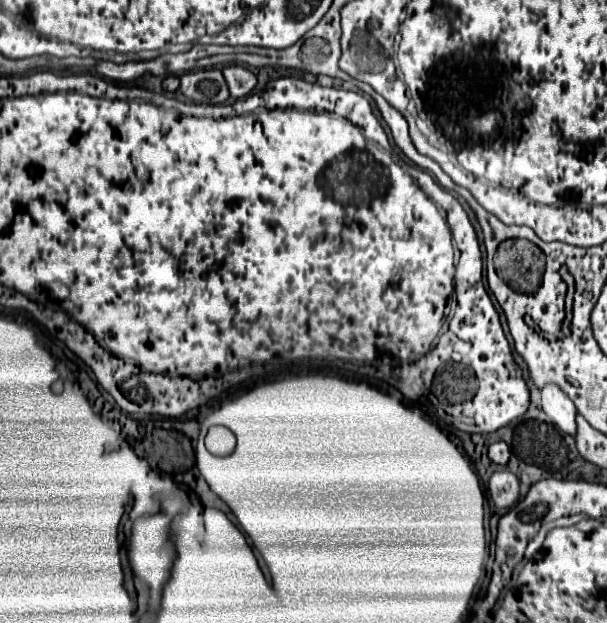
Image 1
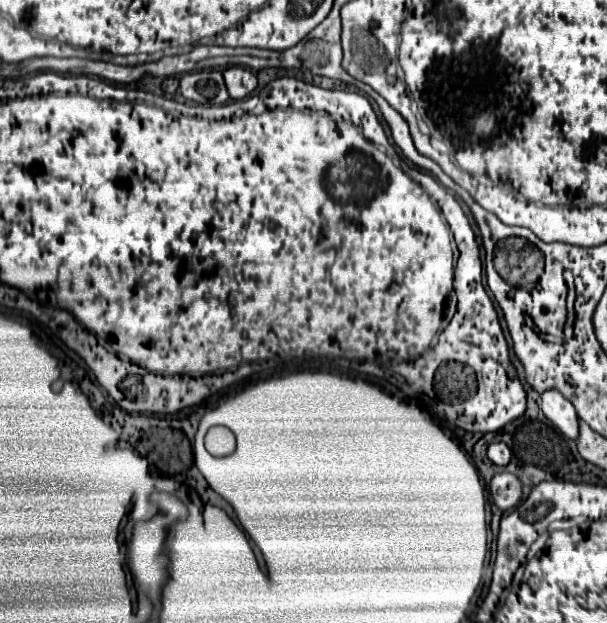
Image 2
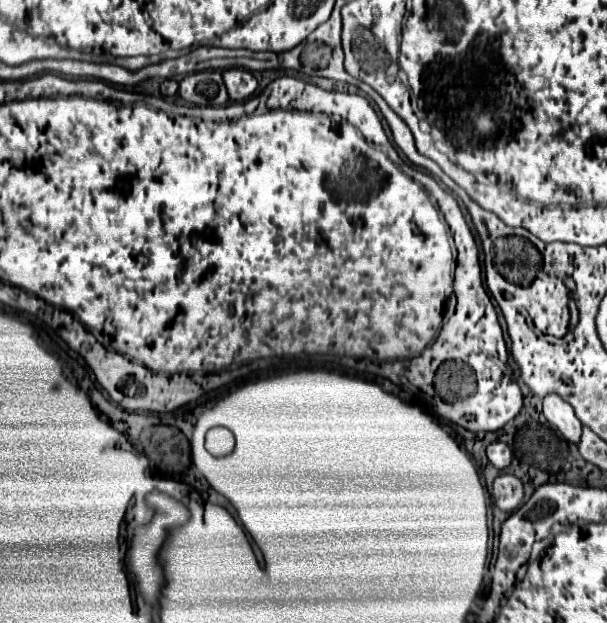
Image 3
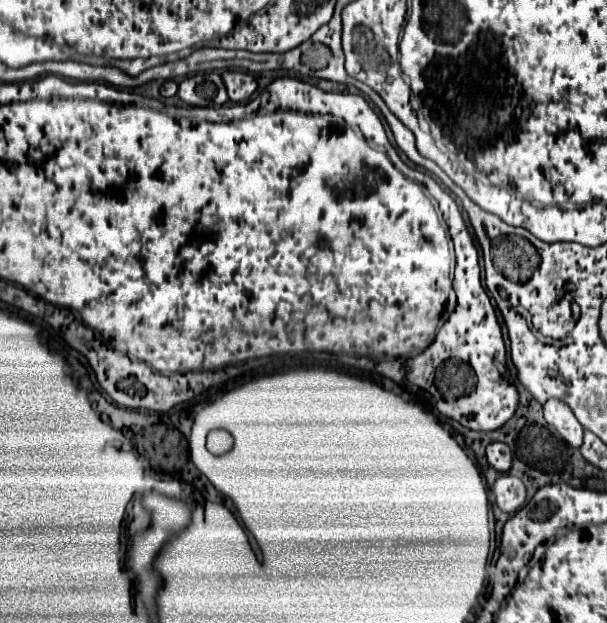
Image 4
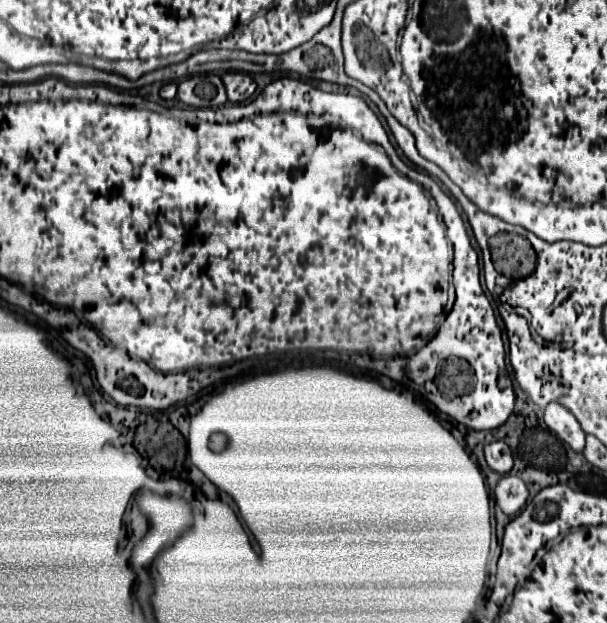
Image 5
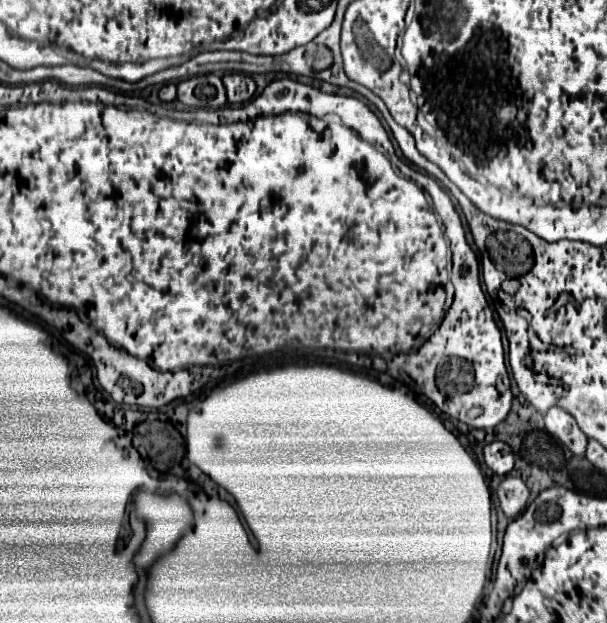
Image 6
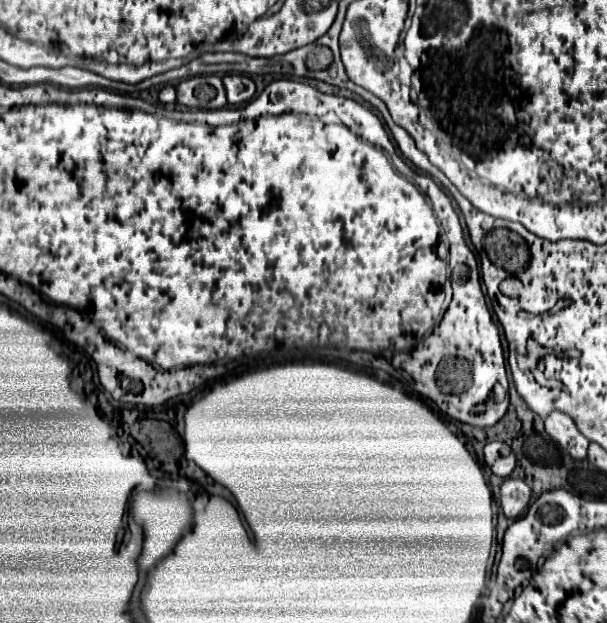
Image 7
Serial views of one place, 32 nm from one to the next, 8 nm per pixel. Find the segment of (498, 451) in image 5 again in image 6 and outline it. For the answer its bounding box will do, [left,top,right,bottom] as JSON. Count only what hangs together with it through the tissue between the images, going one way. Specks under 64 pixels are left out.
[484,442,514,476]

